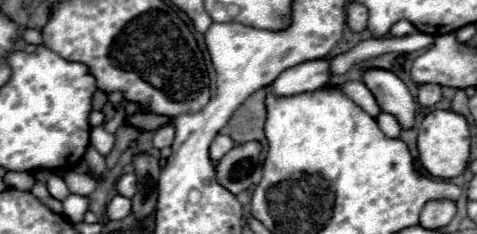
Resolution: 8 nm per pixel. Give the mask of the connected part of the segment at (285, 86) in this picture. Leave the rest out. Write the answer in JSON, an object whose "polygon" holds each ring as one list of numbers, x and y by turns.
{"polygon":[[309,60,303,64,297,64,293,68,287,68,281,72,271,84,269,90,273,96,287,98,303,92,319,90,329,80,329,62,327,60]]}

